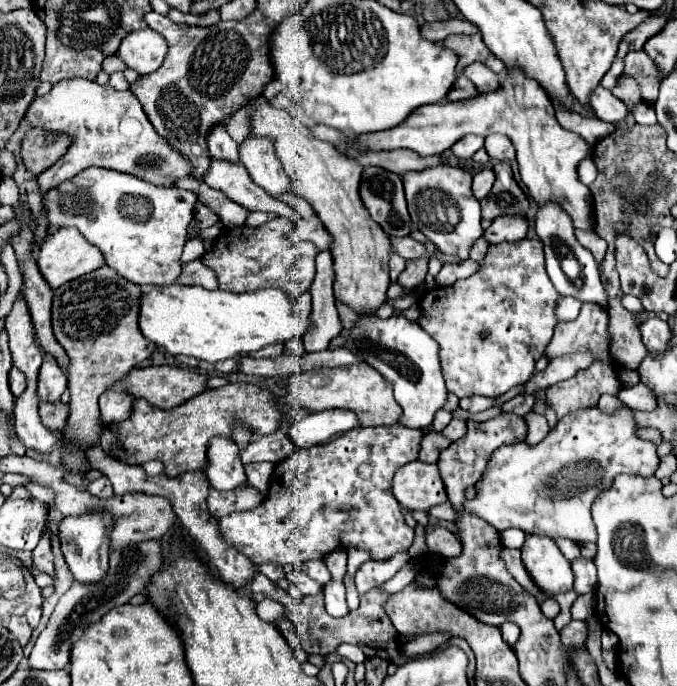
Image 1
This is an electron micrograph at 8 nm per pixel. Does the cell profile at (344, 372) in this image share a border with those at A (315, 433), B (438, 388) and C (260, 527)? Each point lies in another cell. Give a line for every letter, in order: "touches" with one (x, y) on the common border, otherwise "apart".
A: touches (341, 408)
B: touches (389, 384)
C: touches (379, 425)

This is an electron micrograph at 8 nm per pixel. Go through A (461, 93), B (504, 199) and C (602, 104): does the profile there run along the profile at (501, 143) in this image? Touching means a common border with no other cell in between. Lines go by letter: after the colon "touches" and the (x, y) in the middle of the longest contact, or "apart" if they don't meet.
A: apart
B: touches (501, 160)
C: apart

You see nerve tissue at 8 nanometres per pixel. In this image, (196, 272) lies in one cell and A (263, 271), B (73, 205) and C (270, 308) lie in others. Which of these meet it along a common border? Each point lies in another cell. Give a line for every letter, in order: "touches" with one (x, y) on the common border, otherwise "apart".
A: touches (211, 270)
B: touches (178, 274)
C: touches (196, 285)

